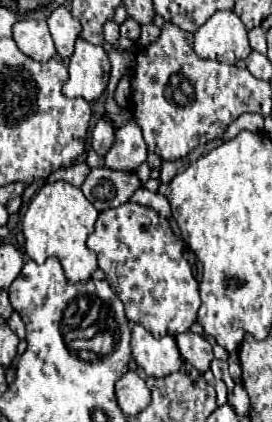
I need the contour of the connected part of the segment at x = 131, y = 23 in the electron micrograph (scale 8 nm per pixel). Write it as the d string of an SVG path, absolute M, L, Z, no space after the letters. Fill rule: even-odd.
M126 20L122 26L120 26L120 34L124 36L124 38L130 38L132 42L138 42L138 38L140 38L140 24L136 22L136 20Z

